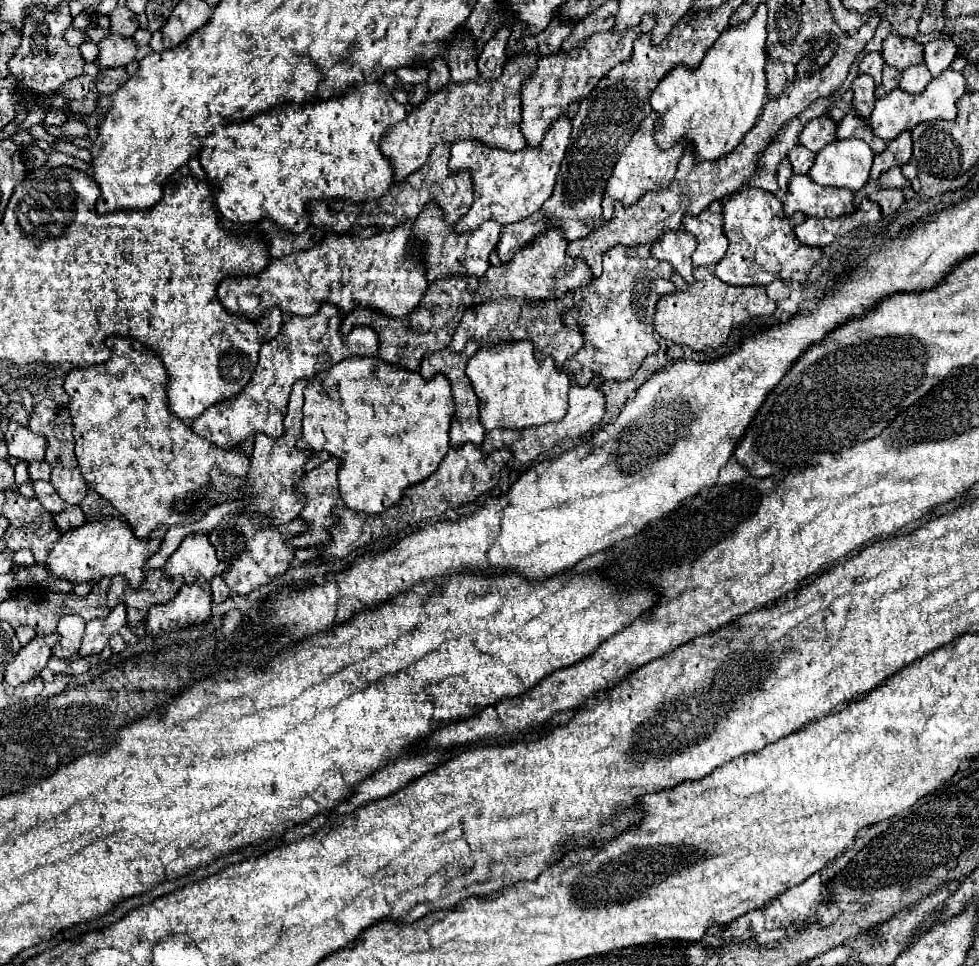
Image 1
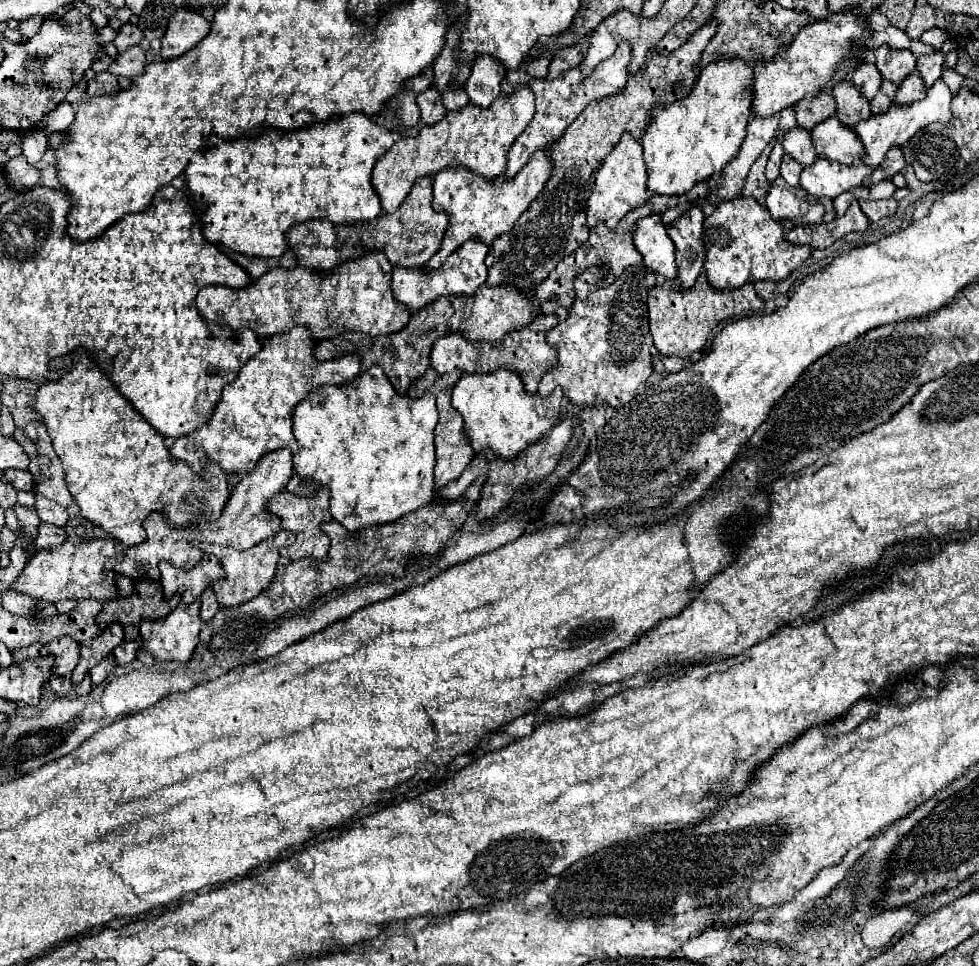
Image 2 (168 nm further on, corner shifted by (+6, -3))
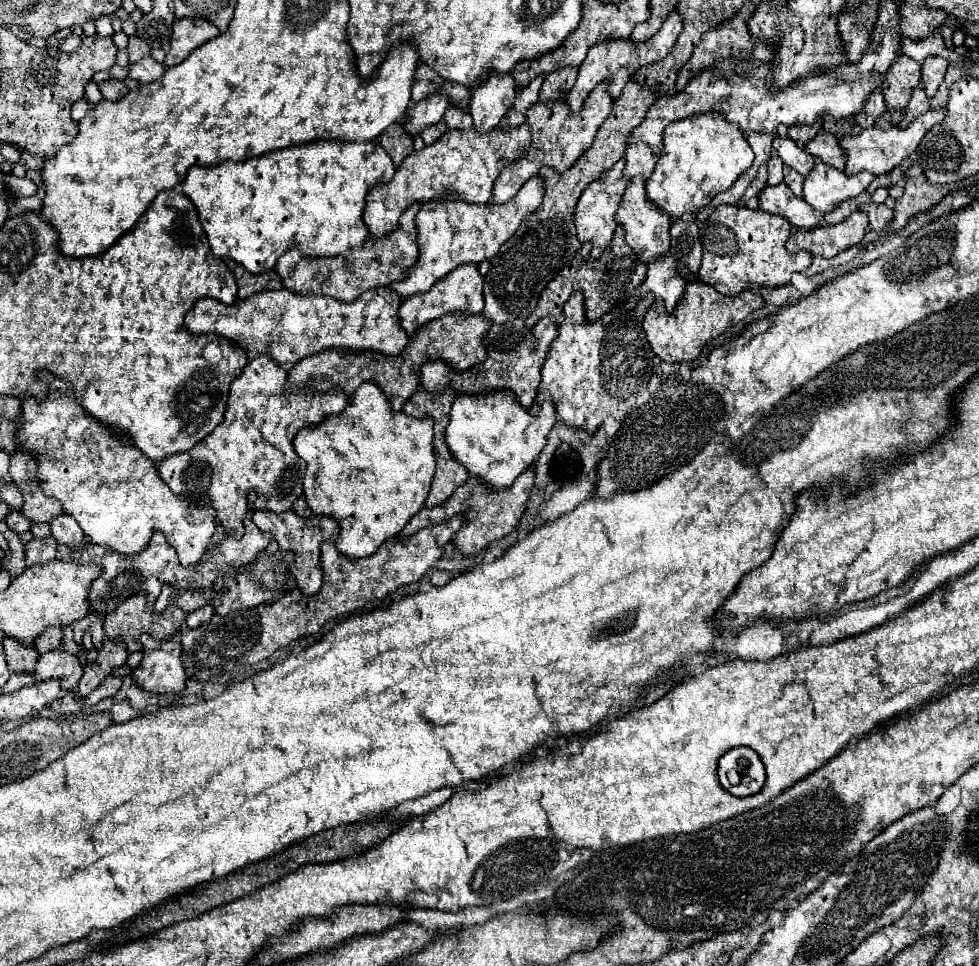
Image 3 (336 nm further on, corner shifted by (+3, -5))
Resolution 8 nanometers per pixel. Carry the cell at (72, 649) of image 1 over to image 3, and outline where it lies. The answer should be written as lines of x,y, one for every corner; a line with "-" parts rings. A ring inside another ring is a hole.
60,648
60,650
46,652
44,656
38,658
34,676
38,682
54,678
60,682
62,690
74,690
80,682
82,666
76,656
72,656

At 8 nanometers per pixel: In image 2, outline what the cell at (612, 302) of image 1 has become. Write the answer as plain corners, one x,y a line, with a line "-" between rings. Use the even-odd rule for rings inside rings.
645,264
627,268
619,278
615,278
613,284
601,286
605,280
605,274
609,274
609,266
591,266
587,268
573,284
575,288
575,302
569,308
569,316
565,322
559,322
553,330
547,334
547,342
557,346
559,360
557,368
547,372
539,382
539,396
549,396
555,386
563,388
563,394
573,404
599,404
607,402
613,408
621,408
625,404
623,396
633,396
637,388
651,376
653,364
651,364
651,334
649,334
649,322
647,322
647,296
649,290
655,286
655,272
651,272

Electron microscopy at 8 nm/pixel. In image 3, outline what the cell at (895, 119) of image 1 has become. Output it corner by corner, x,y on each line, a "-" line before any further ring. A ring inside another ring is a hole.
940,108
940,110
928,110
924,112
922,116
918,116
916,120
910,122
910,126
906,130
900,130
896,126
888,128
888,130
878,130
878,128
868,128
868,130
862,130
858,136
846,136
840,140
840,146
846,154
846,168
844,172
848,176
854,176
862,170
868,170
872,172
874,176
880,176
880,174
888,174
892,168
896,168
902,160
906,160
920,144
922,136
938,122
942,122
946,116
946,110

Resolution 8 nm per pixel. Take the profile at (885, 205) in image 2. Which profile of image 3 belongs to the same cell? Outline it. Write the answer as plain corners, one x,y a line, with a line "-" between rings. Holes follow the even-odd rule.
862,204
860,210
864,210
870,218
870,230
882,230
894,216
894,212
890,208
886,208
884,204

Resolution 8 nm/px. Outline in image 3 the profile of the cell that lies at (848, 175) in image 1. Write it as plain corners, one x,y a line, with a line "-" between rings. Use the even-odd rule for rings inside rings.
820,162
804,178
802,198
812,208
826,214
826,212
832,212
838,204
862,194
872,180
874,176
870,172
846,176
844,172

